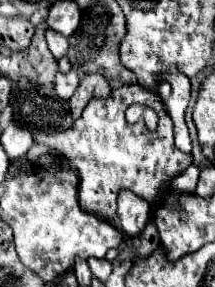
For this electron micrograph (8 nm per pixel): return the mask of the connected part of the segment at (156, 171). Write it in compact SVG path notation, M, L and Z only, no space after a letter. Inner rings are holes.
M140 84L120 86L112 90L108 98L92 98L82 116L76 118L68 130L62 134L38 134L38 138L42 138L38 142L56 148L78 172L80 206L106 220L116 216L116 198L122 188L130 188L148 202L154 202L158 198L158 188L192 164L192 156L174 146L170 116L166 114L160 94L154 94ZM136 102L156 110L160 118L156 132L148 132L148 128L132 128L132 124L126 122L124 110Z

